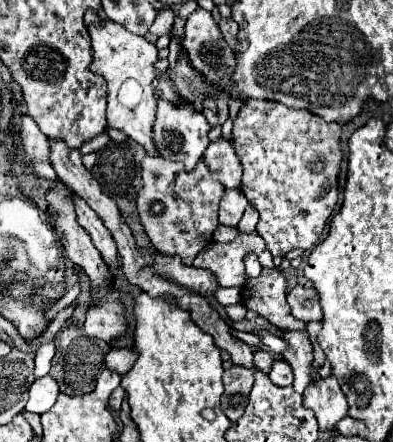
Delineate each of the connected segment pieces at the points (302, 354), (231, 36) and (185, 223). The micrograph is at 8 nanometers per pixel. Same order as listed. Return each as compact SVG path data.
M278 330L280 338L290 346L282 352L282 358L292 366L294 370L294 390L300 394L312 382L314 370L312 370L312 344L306 330Z
M222 18L222 20L220 20L220 32L222 32L224 40L226 40L232 48L234 48L234 46L238 46L238 40L236 40L238 24L236 24L234 20L226 20L226 18Z
M146 156L142 162L144 188L138 192L138 212L146 234L154 248L164 256L180 256L190 266L200 250L212 242L212 232L218 226L218 202L224 186L212 176L204 162L198 162L194 172L186 172L182 162L172 162L162 156Z

